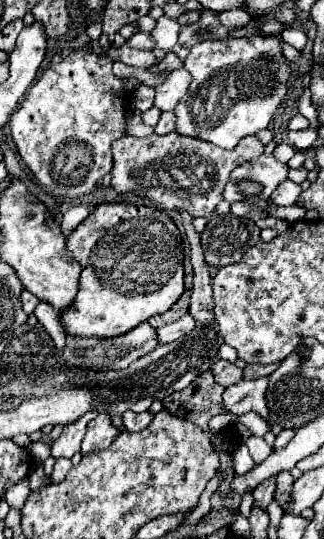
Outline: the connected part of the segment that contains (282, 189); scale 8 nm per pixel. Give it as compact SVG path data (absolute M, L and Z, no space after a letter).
M286 179L284 183L280 183L278 185L278 189L274 191L274 195L270 197L276 205L294 205L296 203L296 199L298 199L298 195L300 195L300 185L296 185L294 181L290 181L290 179Z

